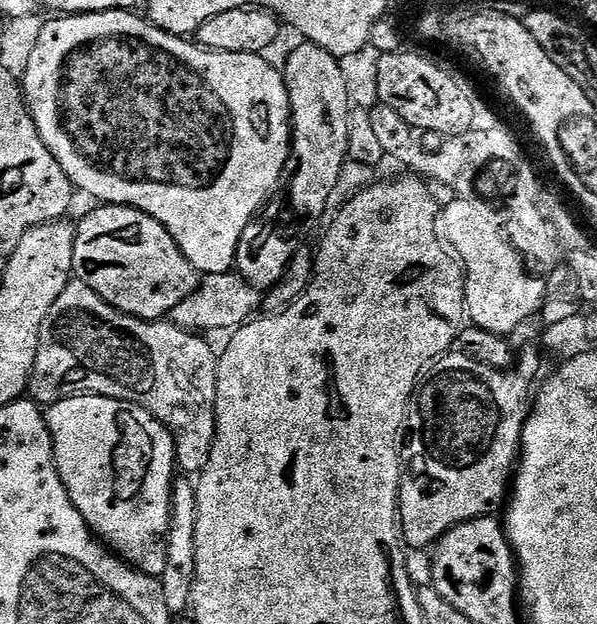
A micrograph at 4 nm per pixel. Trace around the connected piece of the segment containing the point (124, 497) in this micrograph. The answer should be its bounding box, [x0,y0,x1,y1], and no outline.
[45,397,176,578]

